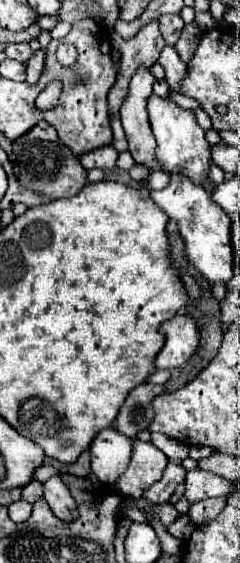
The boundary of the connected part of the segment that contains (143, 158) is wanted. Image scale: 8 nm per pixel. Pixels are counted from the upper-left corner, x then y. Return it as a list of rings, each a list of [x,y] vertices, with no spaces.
[[[139,68],[129,82],[127,96],[121,104],[119,116],[129,140],[129,152],[137,164],[147,164],[149,170],[159,170],[155,164],[155,138],[149,126],[147,100],[151,96],[151,86],[155,78],[149,68]]]

